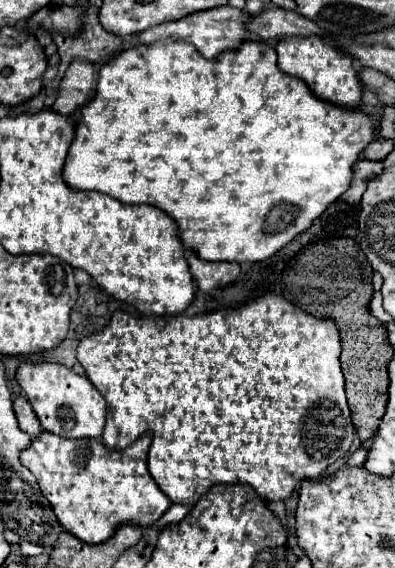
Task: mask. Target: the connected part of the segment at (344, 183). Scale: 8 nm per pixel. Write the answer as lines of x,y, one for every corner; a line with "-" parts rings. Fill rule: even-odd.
159,41
153,45
139,45
123,51
119,57
105,63
99,71
97,93
93,101
83,109
83,117
77,125
71,153
67,155
63,177
69,187
81,191
101,191
121,203
147,203
169,213
181,231
185,247
191,247
205,261
263,261
275,255
281,247
311,227
311,223
335,203
351,185
353,167
359,161
365,147
377,137
377,119
363,109
347,109
313,95
305,81
285,75
277,67
277,53
273,47
261,41
243,41
237,49
227,49
219,57
207,61
201,53
183,41

